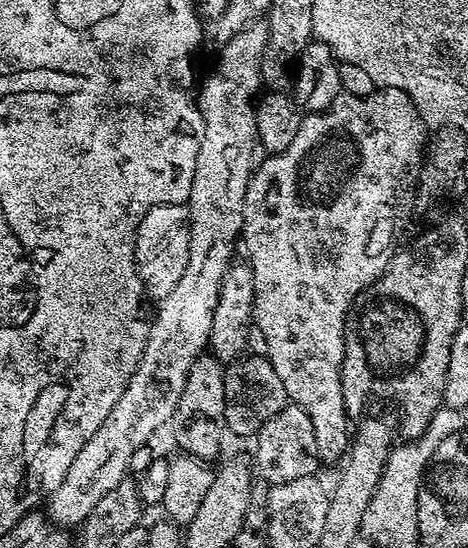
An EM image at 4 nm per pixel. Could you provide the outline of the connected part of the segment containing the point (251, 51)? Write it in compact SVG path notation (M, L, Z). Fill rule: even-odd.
M263 20L255 21L223 44L216 73L205 81L203 78L199 86L198 108L204 120L204 138L198 147L194 183L190 183L186 202L192 232L188 266L182 279L178 279L178 287L158 302L160 310L156 318L151 318L142 359L134 375L130 375L126 391L122 391L118 403L106 413L102 427L86 439L86 447L70 463L66 479L47 498L46 516L53 525L83 526L96 504L125 481L134 451L149 444L151 437L171 422L174 407L178 407L178 399L182 399L182 390L186 388L190 366L208 349L222 275L233 264L232 252L238 249L244 228L246 187L254 168L252 156L256 149L258 153L256 107L262 89L262 55L267 42L267 24Z

